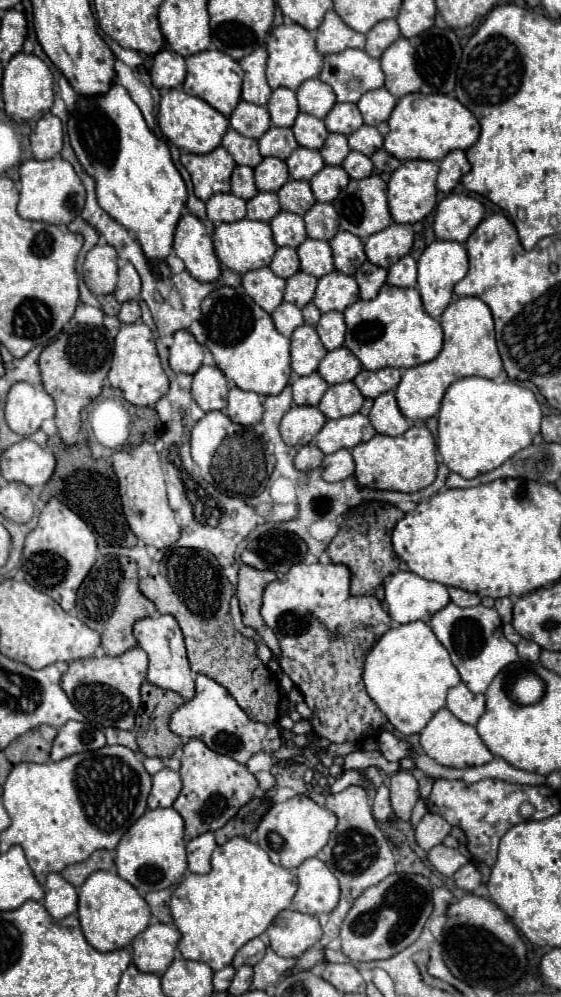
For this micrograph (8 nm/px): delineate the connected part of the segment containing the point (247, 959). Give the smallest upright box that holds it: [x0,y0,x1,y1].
[231,938,265,968]

